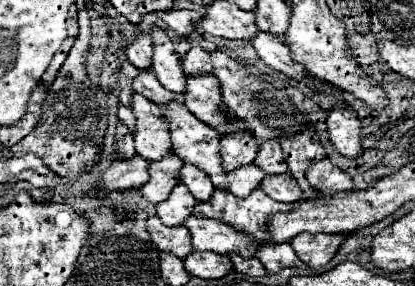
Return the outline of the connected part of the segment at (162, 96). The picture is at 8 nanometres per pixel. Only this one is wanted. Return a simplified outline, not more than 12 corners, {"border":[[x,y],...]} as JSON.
{"border":[[142,70],[134,90],[154,104],[180,100],[182,94],[168,92],[152,70]]}

